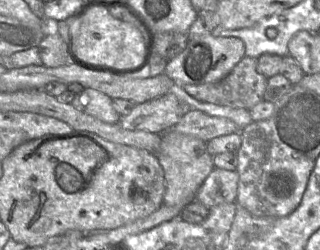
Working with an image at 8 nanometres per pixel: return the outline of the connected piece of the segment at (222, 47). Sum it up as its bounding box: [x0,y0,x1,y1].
[164,34,245,85]

